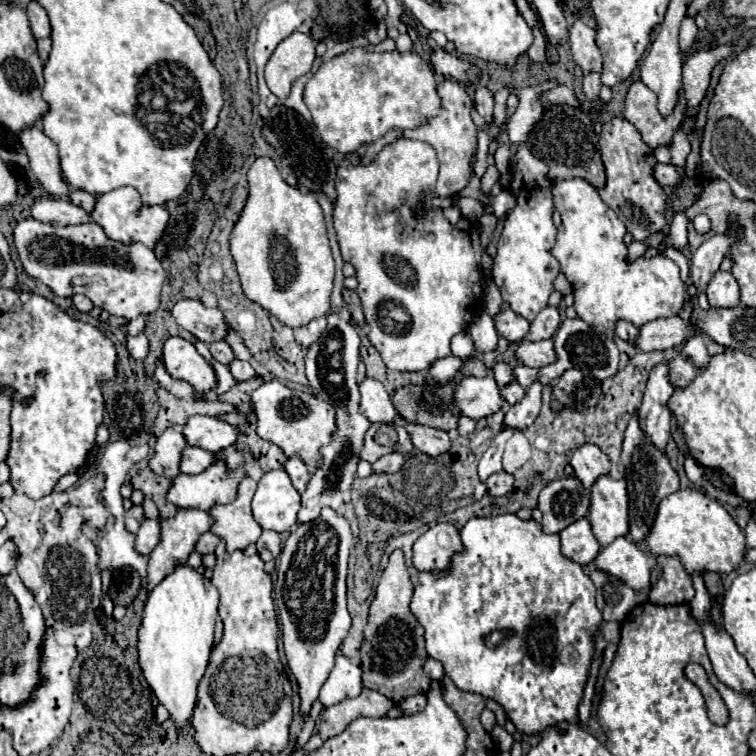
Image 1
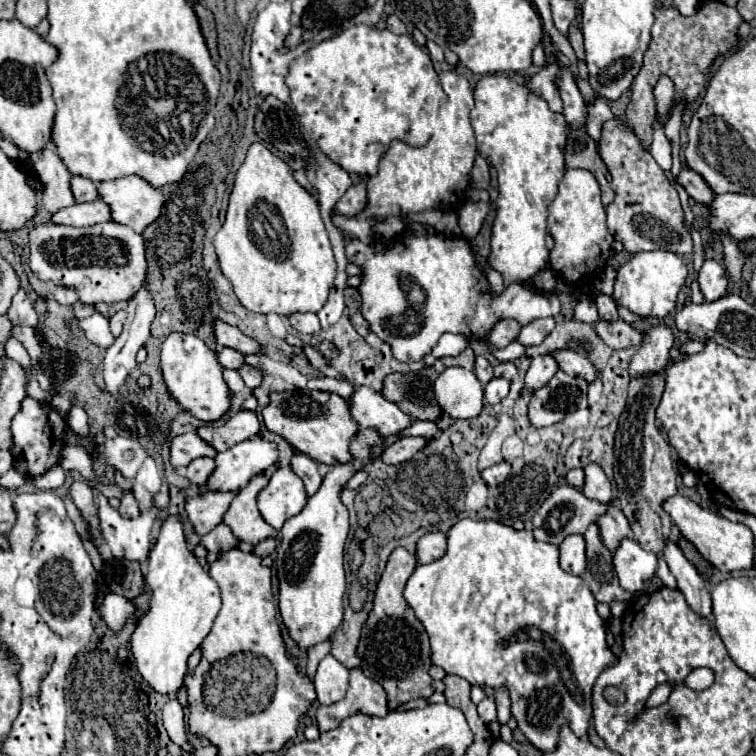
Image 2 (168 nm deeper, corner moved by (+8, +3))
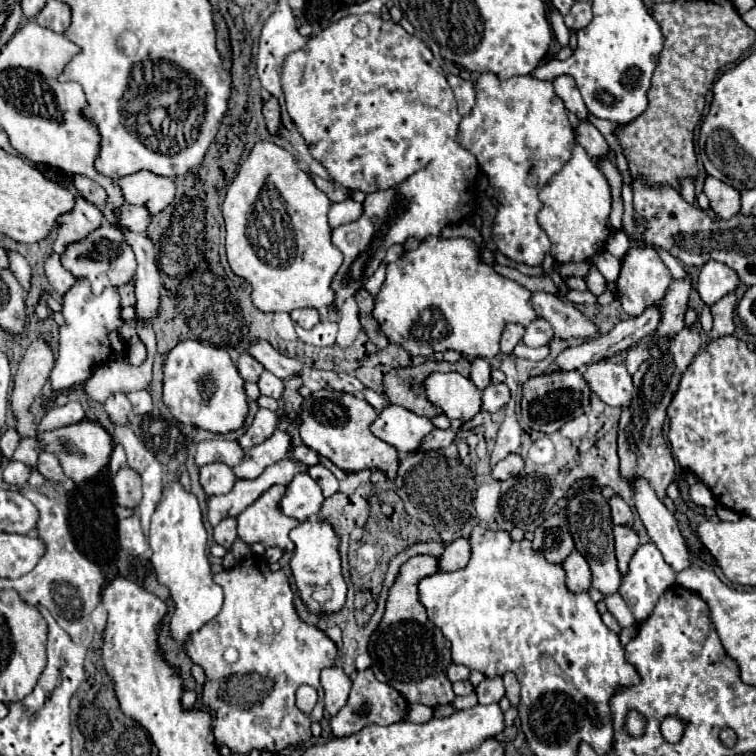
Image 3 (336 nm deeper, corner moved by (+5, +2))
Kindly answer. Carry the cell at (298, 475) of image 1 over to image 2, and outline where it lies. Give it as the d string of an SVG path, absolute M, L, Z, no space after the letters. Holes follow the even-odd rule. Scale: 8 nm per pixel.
M294 454L294 458L292 458L292 470L304 480L308 496L312 496L312 494L318 492L318 488L320 488L320 484L322 484L324 478L318 472L318 464L310 456L306 456L306 454Z

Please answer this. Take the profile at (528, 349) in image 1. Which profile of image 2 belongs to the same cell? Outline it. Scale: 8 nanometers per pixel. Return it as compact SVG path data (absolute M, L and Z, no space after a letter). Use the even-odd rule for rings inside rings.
M558 350L558 352L554 352L554 356L566 374L576 376L576 378L584 378L590 384L598 378L598 370L584 354L572 352L572 350Z

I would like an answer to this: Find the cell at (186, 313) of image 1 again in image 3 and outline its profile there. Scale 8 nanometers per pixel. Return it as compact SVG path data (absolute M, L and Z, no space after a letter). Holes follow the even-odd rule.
M263 339L261 341L253 341L247 351L249 351L251 357L255 357L267 371L271 371L279 379L289 379L289 377L297 375L299 369L301 369L301 363L297 359L285 357L283 353L279 353L277 349L273 349Z

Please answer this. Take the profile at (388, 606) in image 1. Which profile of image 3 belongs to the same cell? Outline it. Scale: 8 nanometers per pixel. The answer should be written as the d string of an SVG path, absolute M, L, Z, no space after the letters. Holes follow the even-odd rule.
M415 555L401 565L399 575L387 595L385 615L369 641L373 675L397 689L405 701L423 703L429 707L435 707L437 703L453 703L455 699L451 681L445 677L445 669L451 665L449 645L439 629L431 625L423 605L417 601L417 583L423 577L439 571L435 561L437 559L429 555Z

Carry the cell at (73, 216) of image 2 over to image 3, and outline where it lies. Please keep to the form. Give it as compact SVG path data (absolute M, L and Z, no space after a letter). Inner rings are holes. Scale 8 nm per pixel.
M121 205L117 207L117 225L121 229L129 229L135 233L145 233L147 225L149 225L149 213L143 207L135 207L135 205Z

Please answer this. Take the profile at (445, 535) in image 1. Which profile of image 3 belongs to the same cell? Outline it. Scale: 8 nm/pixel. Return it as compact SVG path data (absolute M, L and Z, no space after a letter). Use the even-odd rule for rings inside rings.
M455 539L445 545L441 557L439 557L439 569L441 571L455 571L467 565L471 555L471 547L467 545L467 539Z

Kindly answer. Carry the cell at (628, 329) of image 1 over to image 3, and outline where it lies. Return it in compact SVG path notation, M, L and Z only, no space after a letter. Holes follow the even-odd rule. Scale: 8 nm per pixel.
M591 267L591 271L589 271L589 275L587 275L587 287L589 287L589 291L593 293L593 295L603 295L605 293L605 289L607 289L607 281L605 281L605 277L597 271L597 267Z

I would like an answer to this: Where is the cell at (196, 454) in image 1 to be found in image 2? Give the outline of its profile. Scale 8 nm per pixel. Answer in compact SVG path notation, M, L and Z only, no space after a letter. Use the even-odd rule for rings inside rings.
M196 458L196 460L190 462L186 476L192 484L202 486L202 484L208 482L208 476L214 472L214 468L216 468L216 464L214 464L212 458Z

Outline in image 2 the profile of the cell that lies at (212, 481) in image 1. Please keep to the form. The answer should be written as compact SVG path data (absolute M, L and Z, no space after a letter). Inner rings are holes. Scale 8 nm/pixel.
M254 436L232 446L226 452L216 456L216 470L204 486L198 490L220 490L220 492L238 492L248 484L252 476L262 474L278 460L278 448L274 442Z

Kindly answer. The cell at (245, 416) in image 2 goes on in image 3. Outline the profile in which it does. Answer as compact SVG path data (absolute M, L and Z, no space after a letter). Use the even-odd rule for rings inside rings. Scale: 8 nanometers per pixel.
M259 409L259 411L255 413L253 423L251 423L251 425L247 427L247 431L239 437L239 445L241 445L243 449L251 449L251 447L263 443L263 441L265 441L269 435L273 435L273 431L277 429L277 425L279 425L277 419L279 419L277 413L273 413L273 411L269 411L269 409Z

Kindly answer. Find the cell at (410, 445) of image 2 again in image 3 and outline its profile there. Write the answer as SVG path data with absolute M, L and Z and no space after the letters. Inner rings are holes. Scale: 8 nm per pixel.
M433 429L419 445L419 451L431 451L431 449L441 449L441 447L447 447L451 445L455 437L455 431L453 429L447 429L447 431L441 431L441 429Z

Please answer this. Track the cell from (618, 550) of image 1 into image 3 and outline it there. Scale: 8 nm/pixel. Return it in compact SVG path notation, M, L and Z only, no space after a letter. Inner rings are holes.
M645 543L637 547L629 563L629 571L621 579L619 595L633 611L635 619L645 621L655 607L655 601L673 583L673 569L665 563L663 555L653 543Z

